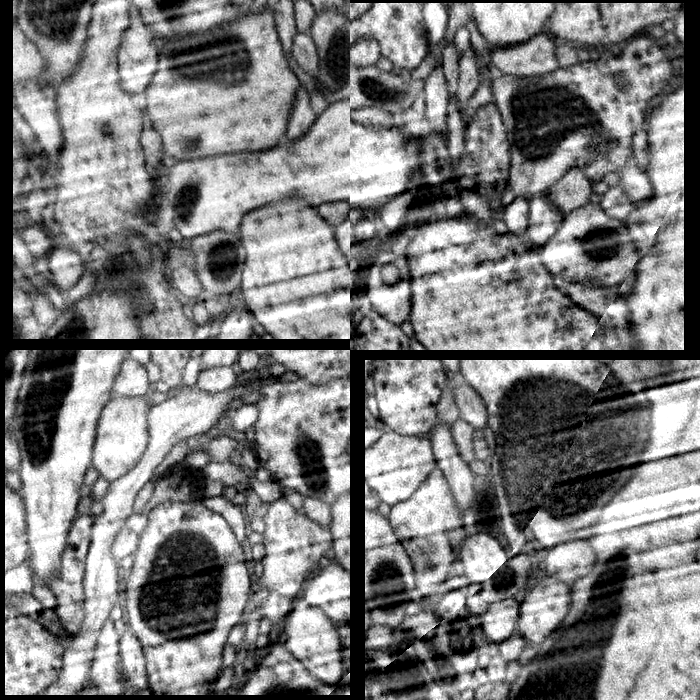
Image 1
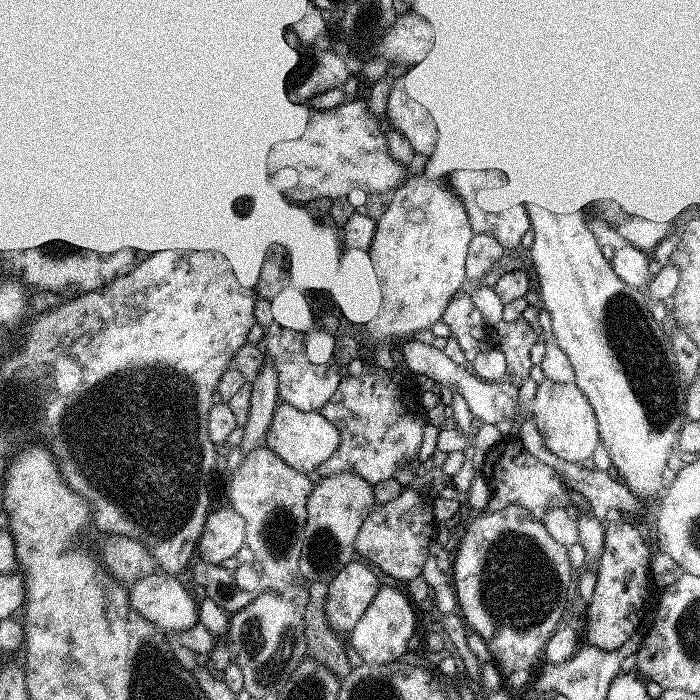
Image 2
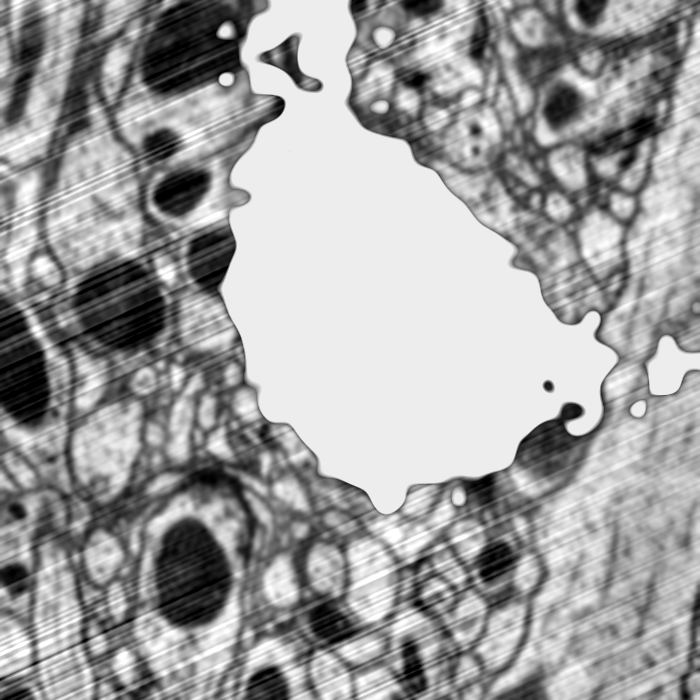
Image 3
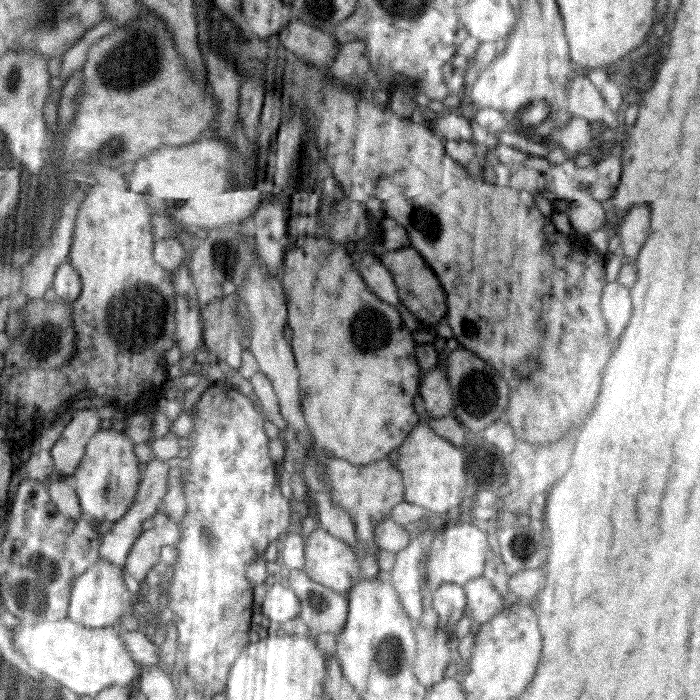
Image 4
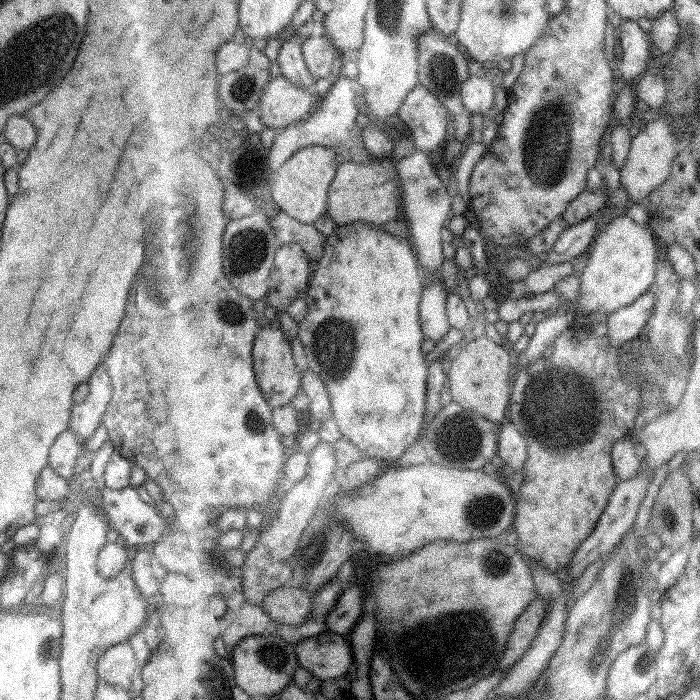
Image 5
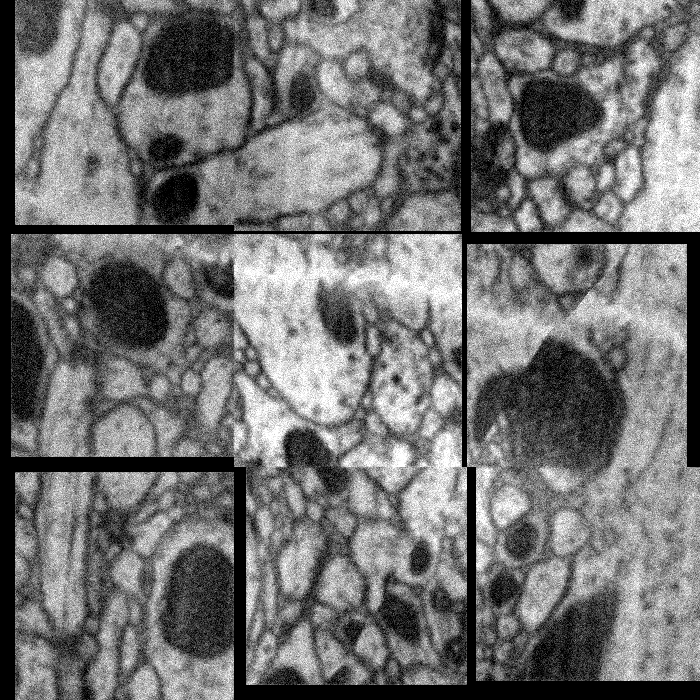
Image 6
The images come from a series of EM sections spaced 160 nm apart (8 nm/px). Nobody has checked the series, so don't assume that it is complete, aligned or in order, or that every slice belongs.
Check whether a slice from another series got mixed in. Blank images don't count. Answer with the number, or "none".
none

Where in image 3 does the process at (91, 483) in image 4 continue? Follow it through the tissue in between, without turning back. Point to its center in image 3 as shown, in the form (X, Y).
(105, 448)

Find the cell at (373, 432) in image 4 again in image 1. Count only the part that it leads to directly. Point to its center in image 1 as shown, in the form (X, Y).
(294, 280)

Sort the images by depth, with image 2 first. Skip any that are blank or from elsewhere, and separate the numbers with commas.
2, 1, 6, 3, 5, 4

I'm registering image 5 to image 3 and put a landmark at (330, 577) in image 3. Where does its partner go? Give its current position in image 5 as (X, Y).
(416, 100)

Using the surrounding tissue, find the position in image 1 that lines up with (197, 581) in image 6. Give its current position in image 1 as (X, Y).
(179, 563)

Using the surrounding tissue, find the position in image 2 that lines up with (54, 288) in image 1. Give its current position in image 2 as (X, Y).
(649, 288)

